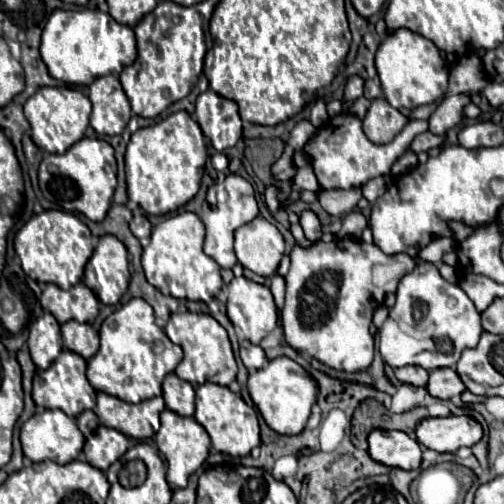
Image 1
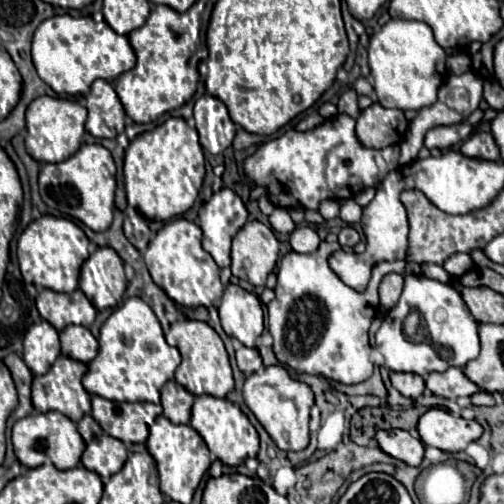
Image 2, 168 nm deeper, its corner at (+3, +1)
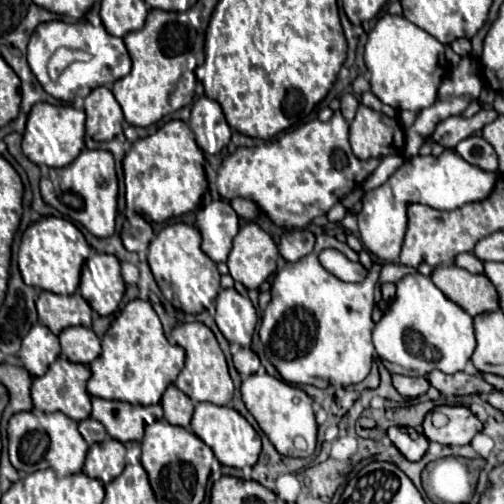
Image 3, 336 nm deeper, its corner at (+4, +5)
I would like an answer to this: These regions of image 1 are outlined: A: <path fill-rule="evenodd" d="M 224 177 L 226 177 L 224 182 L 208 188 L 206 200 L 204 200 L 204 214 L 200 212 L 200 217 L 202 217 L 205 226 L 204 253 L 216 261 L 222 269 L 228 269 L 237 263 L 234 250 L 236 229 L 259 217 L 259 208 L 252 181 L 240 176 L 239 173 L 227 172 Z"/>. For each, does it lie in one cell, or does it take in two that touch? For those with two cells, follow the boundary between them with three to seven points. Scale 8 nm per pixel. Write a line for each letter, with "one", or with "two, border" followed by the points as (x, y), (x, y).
A: one

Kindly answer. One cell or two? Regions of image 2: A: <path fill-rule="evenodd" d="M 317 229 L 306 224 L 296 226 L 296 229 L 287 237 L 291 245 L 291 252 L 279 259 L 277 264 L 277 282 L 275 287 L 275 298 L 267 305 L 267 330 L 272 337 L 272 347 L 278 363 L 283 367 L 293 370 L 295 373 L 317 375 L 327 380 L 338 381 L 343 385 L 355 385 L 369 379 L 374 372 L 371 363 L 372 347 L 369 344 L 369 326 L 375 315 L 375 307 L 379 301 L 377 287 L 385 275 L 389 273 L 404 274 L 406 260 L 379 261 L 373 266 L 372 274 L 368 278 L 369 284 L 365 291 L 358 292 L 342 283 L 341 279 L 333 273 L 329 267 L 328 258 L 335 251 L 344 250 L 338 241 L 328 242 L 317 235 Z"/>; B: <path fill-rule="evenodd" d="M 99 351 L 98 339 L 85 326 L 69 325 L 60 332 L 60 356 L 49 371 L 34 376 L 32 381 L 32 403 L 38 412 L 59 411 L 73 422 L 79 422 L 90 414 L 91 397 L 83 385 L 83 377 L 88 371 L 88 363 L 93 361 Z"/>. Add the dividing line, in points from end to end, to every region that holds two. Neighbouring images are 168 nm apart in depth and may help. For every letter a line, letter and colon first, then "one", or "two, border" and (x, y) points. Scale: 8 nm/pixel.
A: two, border (321, 237), (312, 252), (299, 253), (291, 250)
B: two, border (60, 354), (65, 354), (87, 364)

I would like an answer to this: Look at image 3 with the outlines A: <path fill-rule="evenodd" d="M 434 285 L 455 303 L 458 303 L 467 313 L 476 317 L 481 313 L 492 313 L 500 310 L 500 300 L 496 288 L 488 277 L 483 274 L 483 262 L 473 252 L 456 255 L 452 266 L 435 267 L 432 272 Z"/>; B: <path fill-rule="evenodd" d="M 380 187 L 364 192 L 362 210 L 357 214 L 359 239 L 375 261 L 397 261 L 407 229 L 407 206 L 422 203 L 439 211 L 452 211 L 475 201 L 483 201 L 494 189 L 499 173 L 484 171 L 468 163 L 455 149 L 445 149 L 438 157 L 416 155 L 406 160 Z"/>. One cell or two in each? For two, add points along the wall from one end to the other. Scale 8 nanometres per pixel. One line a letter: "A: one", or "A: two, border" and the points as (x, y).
A: two, border (453, 263), (455, 266), (465, 268), (471, 273), (482, 274)
B: one

